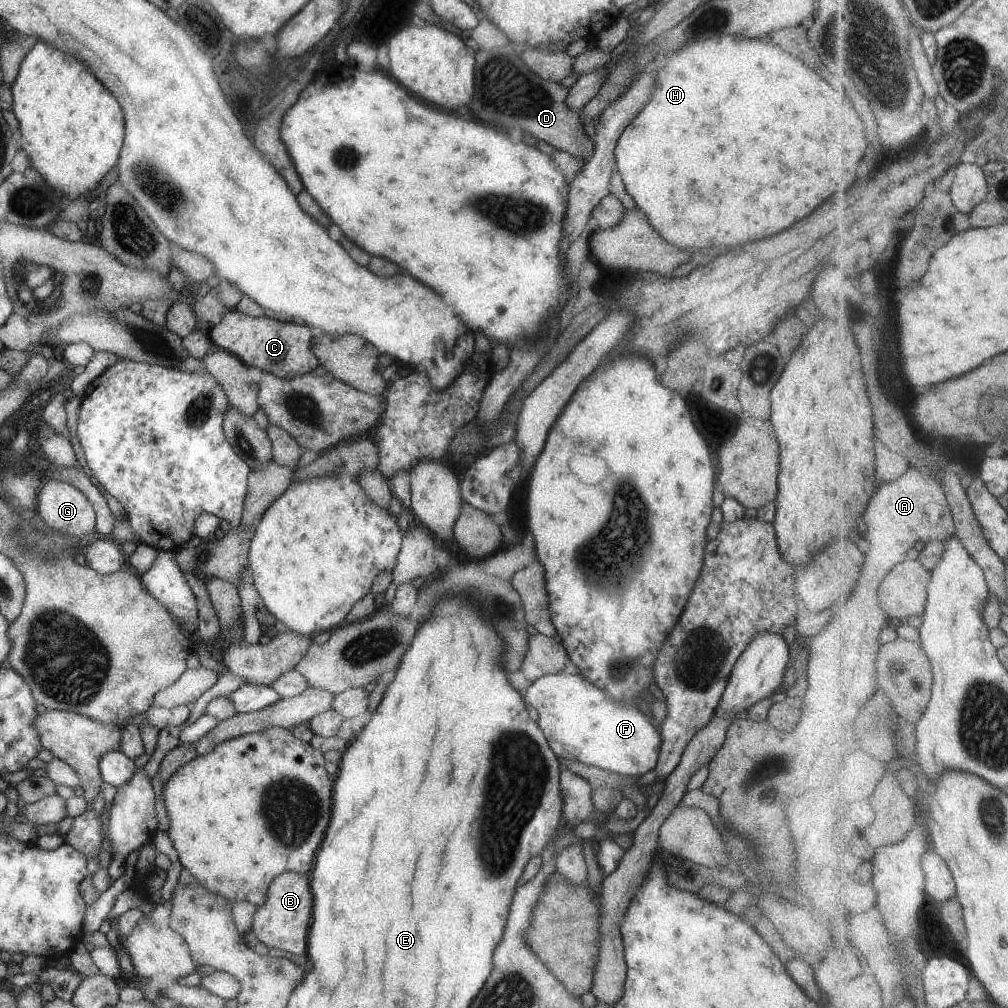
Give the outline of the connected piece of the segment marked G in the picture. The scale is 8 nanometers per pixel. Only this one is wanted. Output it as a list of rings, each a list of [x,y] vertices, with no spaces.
[[[44,481],[34,508],[49,530],[70,537],[89,535],[95,528],[92,504],[80,490],[67,483]]]

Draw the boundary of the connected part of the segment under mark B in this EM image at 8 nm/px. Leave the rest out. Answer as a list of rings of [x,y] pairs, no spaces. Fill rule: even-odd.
[[[293,871],[275,875],[266,890],[266,899],[256,907],[251,916],[250,930],[256,939],[268,948],[279,948],[283,952],[291,952],[295,956],[306,954],[307,931],[310,927],[312,913],[312,896],[308,874]]]

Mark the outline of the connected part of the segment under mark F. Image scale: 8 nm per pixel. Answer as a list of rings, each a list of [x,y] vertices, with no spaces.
[[[559,671],[540,676],[527,687],[522,700],[527,706],[535,708],[536,724],[556,757],[577,760],[623,776],[639,774],[647,777],[652,772],[662,741],[658,728],[650,724],[649,719],[635,706],[626,707],[611,700],[608,694],[586,681],[579,673],[571,675]]]

